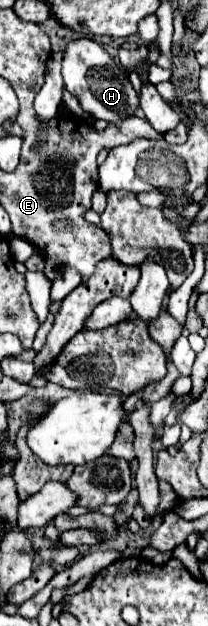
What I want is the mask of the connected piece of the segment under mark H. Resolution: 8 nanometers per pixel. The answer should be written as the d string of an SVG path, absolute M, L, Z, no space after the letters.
M82 37L68 43L64 59L62 59L62 77L64 77L66 89L80 99L82 109L96 119L120 121L128 115L134 115L134 111L140 105L140 99L132 83L128 81L126 73L118 71L108 51L92 39Z

